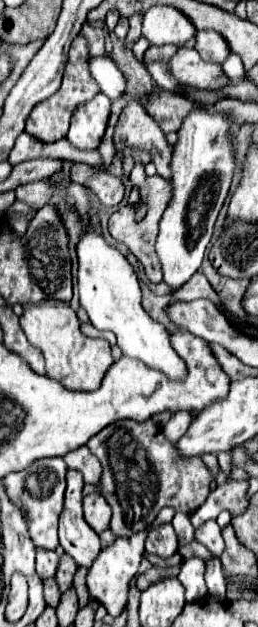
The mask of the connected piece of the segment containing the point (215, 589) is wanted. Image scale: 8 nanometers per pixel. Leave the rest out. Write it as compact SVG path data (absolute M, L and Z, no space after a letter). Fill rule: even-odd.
M218 557L206 561L206 586L210 595L216 595L218 599L226 597L226 583L222 567L218 567Z

